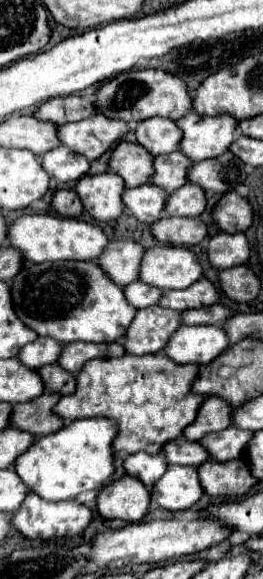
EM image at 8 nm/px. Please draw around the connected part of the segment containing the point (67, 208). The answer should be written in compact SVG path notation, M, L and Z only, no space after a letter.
M57 191L51 199L51 207L61 217L79 217L83 213L81 201L73 191Z

